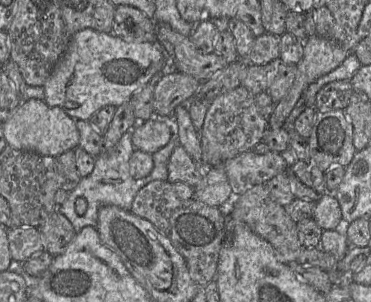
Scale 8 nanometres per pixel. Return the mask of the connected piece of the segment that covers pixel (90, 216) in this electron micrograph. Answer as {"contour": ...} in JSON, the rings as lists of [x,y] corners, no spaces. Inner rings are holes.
{"contour":[[[172,124],[172,137],[170,141],[162,149],[152,154],[154,163],[152,172],[144,178],[133,179],[129,173],[129,160],[136,150],[131,141],[131,132],[126,132],[113,149],[102,152],[96,157],[92,173],[87,177],[81,178],[76,188],[69,192],[64,203],[57,206],[57,210],[70,221],[77,234],[87,226],[96,228],[98,212],[103,206],[113,205],[130,211],[132,202],[142,187],[151,181],[167,181],[168,161],[173,150],[178,145],[179,139],[176,133],[176,127]],[[78,198],[83,198],[87,201],[87,209],[83,216],[78,215],[75,211],[75,203]]]}

